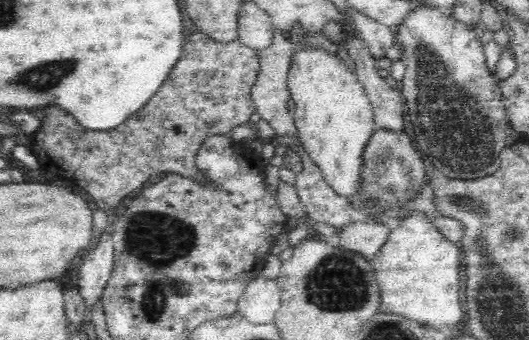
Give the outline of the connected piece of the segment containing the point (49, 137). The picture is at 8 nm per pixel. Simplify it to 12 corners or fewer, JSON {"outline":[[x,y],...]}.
{"outline":[[192,32],[152,98],[98,132],[50,108],[42,168],[102,210],[248,123],[257,50]]}

